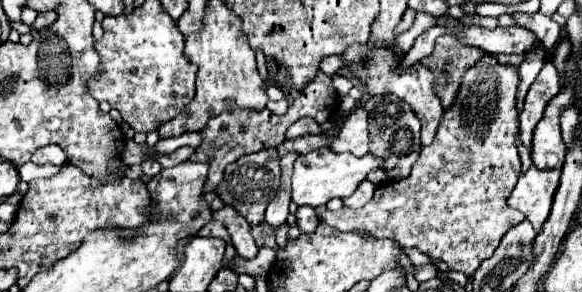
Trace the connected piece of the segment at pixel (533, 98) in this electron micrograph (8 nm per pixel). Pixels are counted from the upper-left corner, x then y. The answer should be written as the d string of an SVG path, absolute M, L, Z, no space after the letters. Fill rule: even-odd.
M544 63L536 81L530 85L528 95L524 99L524 109L520 111L520 137L522 143L530 149L532 131L544 115L548 101L560 91L560 77L552 63Z

